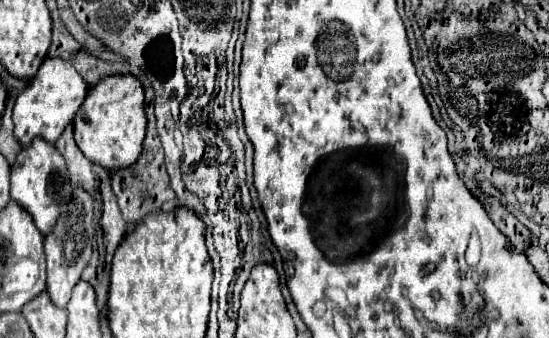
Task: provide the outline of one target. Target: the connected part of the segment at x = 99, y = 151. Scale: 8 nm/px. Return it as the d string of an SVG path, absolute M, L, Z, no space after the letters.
M110 75L94 85L80 111L74 117L74 137L82 153L108 171L124 169L136 163L146 137L144 89L134 75Z

